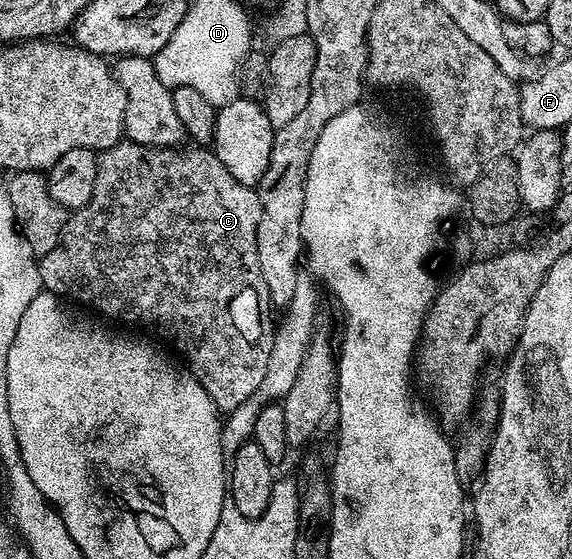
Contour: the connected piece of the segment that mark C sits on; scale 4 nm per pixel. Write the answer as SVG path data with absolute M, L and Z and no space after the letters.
M123 139L116 146L101 153L98 156L96 190L92 190L92 198L83 208L73 209L67 215L66 225L63 226L60 234L60 242L55 248L48 250L46 256L38 260L38 273L45 291L52 292L55 296L69 298L71 301L79 300L74 302L79 305L87 304L87 306L82 305L87 309L95 308L95 310L90 309L95 313L103 312L98 314L105 317L107 321L123 320L126 324L135 324L138 327L135 329L145 330L147 333L155 332L150 334L157 337L159 341L167 340L179 352L177 355L184 361L190 373L198 379L200 386L208 390L208 398L212 398L215 406L227 414L236 410L242 402L247 401L263 381L276 331L276 318L274 320L275 313L270 303L268 282L264 280L264 274L260 272L260 258L256 250L256 230L260 222L262 203L254 188L244 186L244 182L236 182L236 178L228 174L224 162L216 158L213 150L203 150L198 146L191 149L191 152L182 152L183 150L173 148L149 148L143 144L137 144L134 140Z

